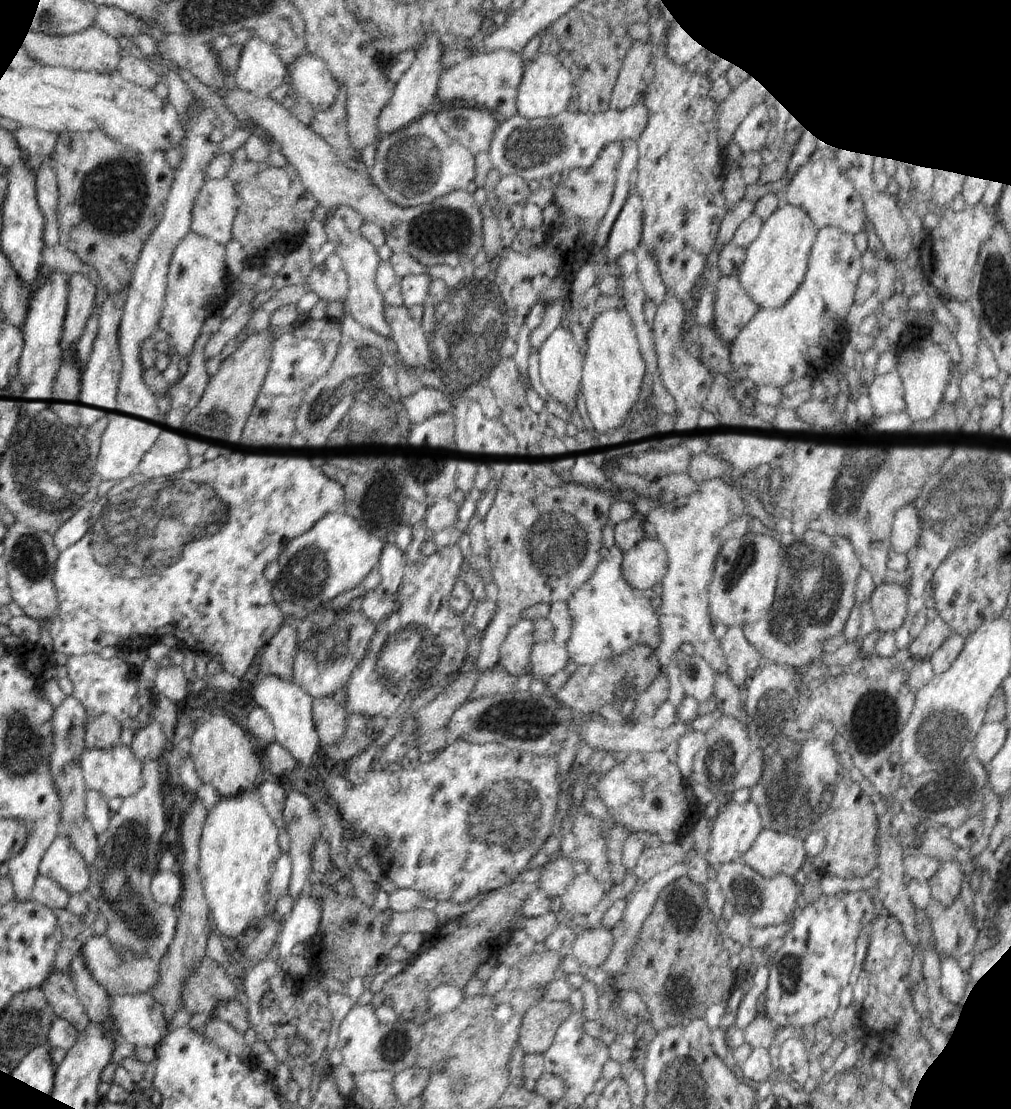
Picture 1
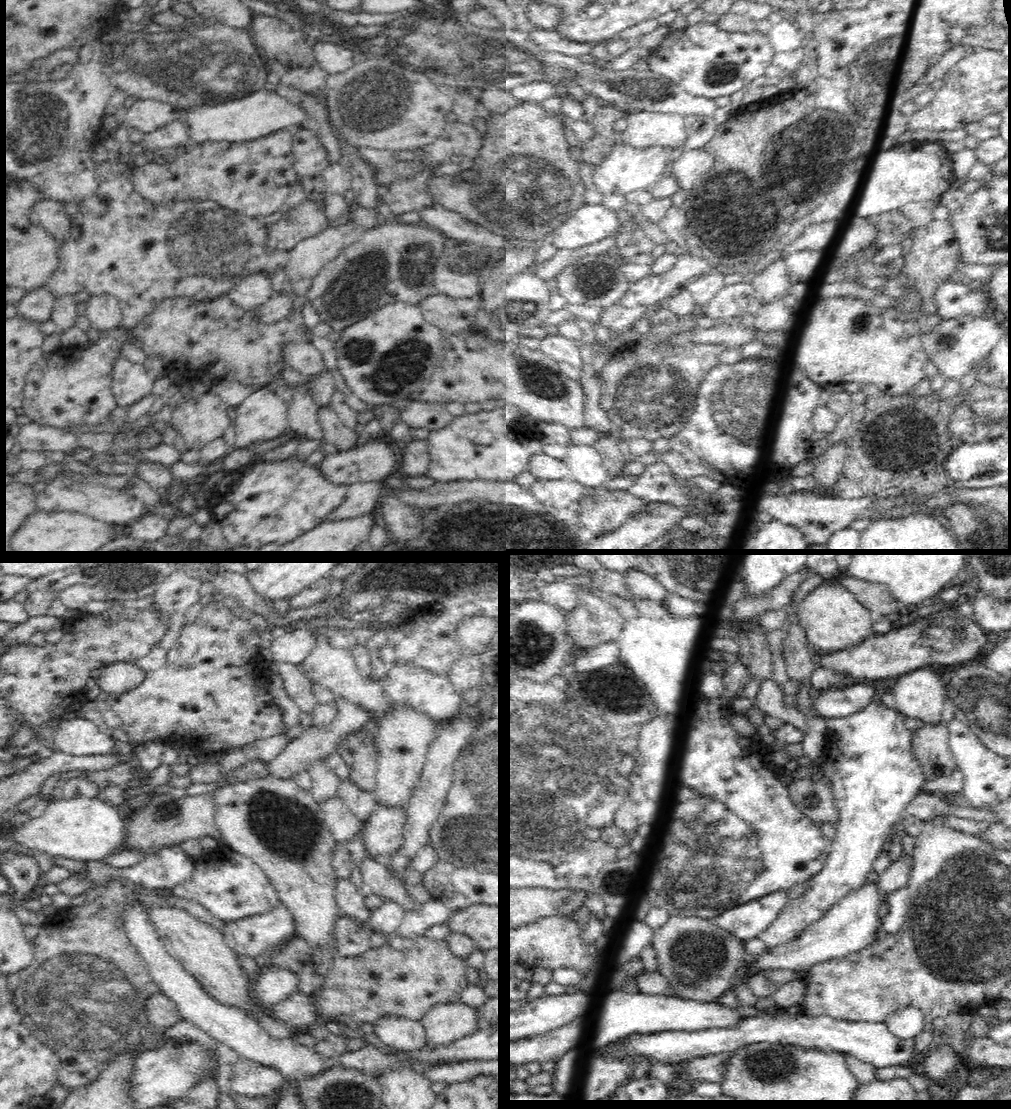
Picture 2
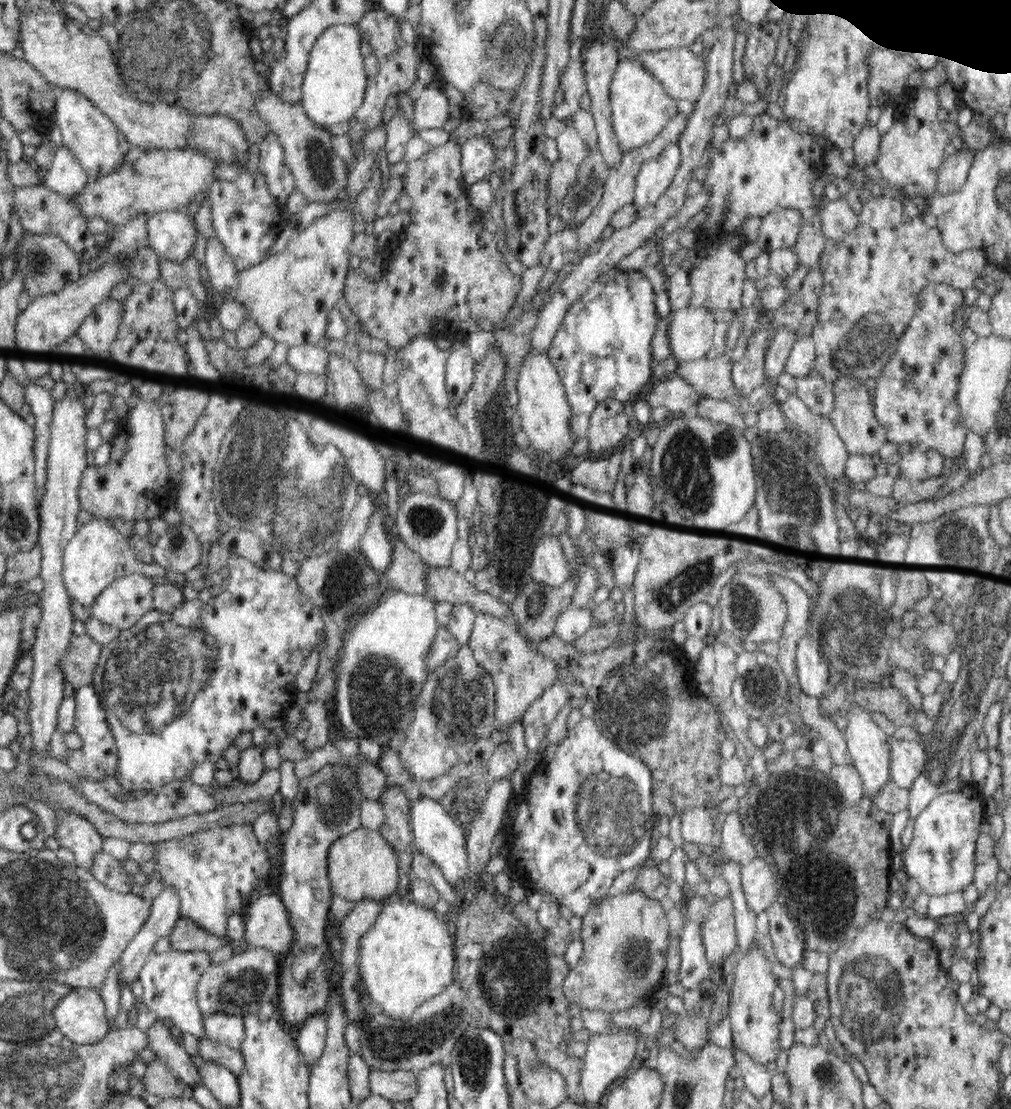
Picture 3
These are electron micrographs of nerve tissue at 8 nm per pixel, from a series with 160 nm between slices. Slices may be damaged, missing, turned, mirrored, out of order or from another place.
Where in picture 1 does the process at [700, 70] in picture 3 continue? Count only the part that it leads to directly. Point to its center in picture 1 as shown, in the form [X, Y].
[821, 190]

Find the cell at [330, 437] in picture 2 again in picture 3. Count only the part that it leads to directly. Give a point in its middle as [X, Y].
[672, 394]

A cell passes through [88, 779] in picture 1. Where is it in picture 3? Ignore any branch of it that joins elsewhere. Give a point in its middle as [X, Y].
[264, 925]

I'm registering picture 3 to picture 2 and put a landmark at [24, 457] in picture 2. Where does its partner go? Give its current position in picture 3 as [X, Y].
[729, 109]

